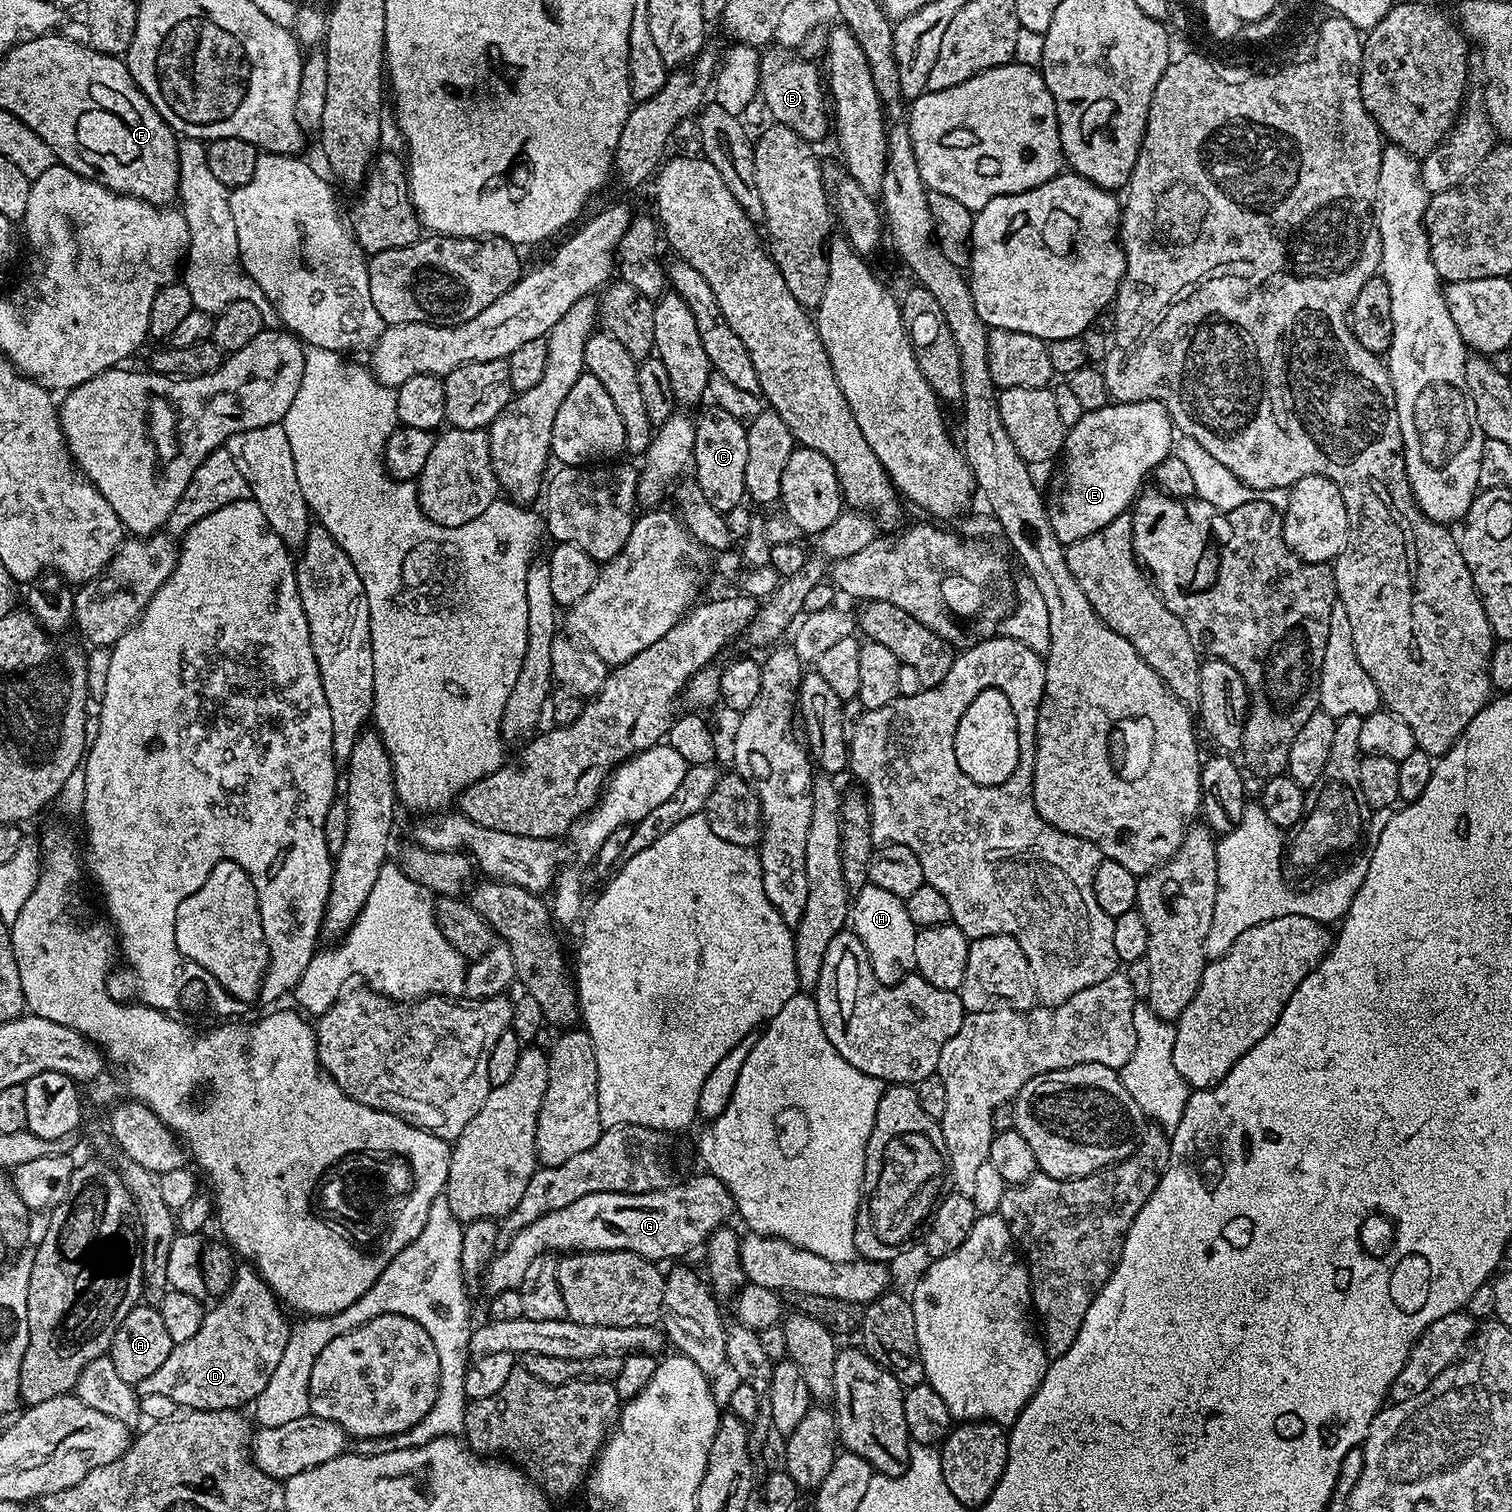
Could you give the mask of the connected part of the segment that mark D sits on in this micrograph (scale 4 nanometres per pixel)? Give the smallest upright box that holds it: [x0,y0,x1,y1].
[134,1262,290,1412]

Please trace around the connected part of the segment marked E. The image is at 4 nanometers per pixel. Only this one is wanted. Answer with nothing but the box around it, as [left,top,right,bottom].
[1046,400,1174,546]

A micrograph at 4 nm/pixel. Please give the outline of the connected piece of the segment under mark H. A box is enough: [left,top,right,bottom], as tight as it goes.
[850,884,918,984]

